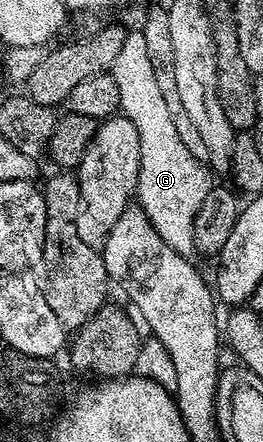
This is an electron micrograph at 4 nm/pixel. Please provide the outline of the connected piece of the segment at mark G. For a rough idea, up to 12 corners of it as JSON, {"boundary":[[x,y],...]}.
{"boundary":[[143,32],[110,73],[138,128],[138,204],[174,252],[195,251],[209,167],[178,140]]}

